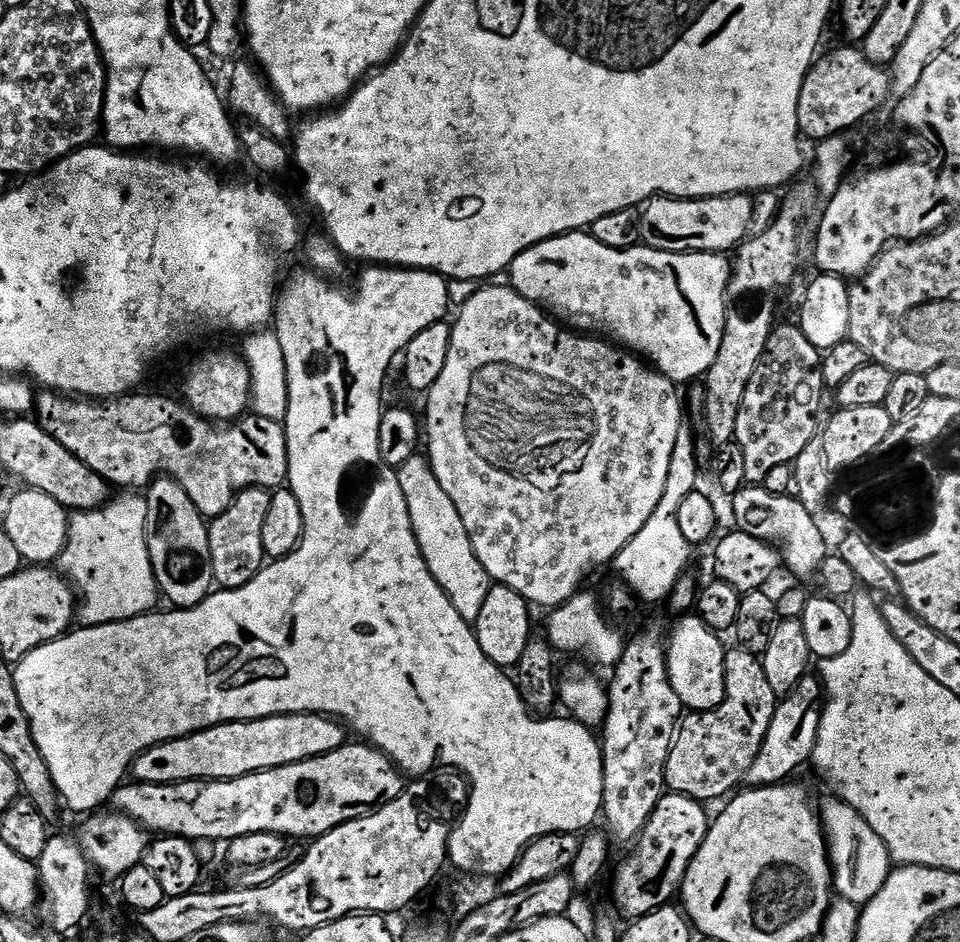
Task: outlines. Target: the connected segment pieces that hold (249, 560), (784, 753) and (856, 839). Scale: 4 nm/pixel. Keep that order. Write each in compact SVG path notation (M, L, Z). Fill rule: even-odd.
M247 488L234 498L234 502L220 516L211 517L208 526L212 578L221 589L241 588L265 567L262 526L270 510L272 492L267 488Z
M805 678L777 703L770 730L766 730L766 738L762 742L762 750L744 775L744 784L748 788L769 788L772 784L783 784L795 777L792 775L803 764L807 765L811 761L825 699L823 683L816 678Z
M839 798L831 799L819 805L818 815L830 849L834 892L841 899L863 906L876 897L882 886L886 886L886 878L893 870L894 861L886 850L886 842L870 830L870 822L866 822L854 806Z

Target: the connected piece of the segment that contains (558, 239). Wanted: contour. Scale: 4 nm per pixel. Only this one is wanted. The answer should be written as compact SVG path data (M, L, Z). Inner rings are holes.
M581 230L581 231L578 231L578 232L569 232L569 233L568 233L568 235L567 235L567 236L555 236L555 237L554 237L554 238L550 238L550 239L549 239L549 240L547 240L547 241L546 241L546 242L538 242L538 243L537 243L537 244L535 244L535 245L534 245L534 246L530 246L530 250L526 250L526 251L525 251L525 252L523 252L523 253L522 253L522 254L518 254L518 258L514 258L514 262L513 262L513 263L512 263L512 266L511 266L511 269L510 269L510 277L511 277L511 276L512 276L512 280L510 280L510 284L511 284L511 287L513 287L513 288L515 288L515 290L516 290L516 292L517 292L517 293L518 293L518 294L522 294L522 298L526 298L526 299L527 299L527 300L529 300L529 301L530 301L530 302L534 302L534 303L535 303L535 304L536 304L536 305L538 305L538 307L539 307L539 308L543 308L543 309L544 309L544 311L545 311L545 312L547 312L547 313L549 313L549 314L551 314L551 315L552 315L552 316L553 316L553 317L555 317L555 319L556 319L556 320L557 320L557 321L560 321L560 322L563 322L563 323L564 323L564 324L565 324L565 325L567 325L567 327L568 327L568 328L569 328L569 329L572 329L572 330L575 330L575 331L577 331L577 332L579 332L579 333L581 333L581 334L595 334L595 335L596 335L596 336L597 336L597 337L600 337L600 338L607 338L607 339L608 339L608 340L609 340L609 341L612 341L612 342L615 342L615 343L616 343L616 344L617 344L617 345L620 345L620 346L623 346L623 347L624 347L624 348L625 348L625 349L627 349L627 351L629 351L629 352L631 352L631 353L633 353L633 354L635 354L635 355L637 355L637 356L639 356L639 357L641 357L641 358L643 358L643 359L644 359L644 360L645 360L645 361L647 361L647 363L648 363L648 364L649 364L649 365L651 365L651 367L653 367L653 368L655 368L655 369L656 369L656 371L658 371L658 372L661 372L661 373L662 373L662 374L663 374L663 375L664 375L664 376L665 376L665 377L666 377L666 378L670 378L670 379L671 379L671 380L672 380L672 383L673 383L673 384L675 384L675 385L677 385L677 386L683 386L683 384L688 384L688 383L689 383L689 384L688 384L688 385L691 385L691 384L692 384L692 383L693 383L693 382L696 382L696 381L692 381L692 382L691 382L691 380L696 380L696 379L698 379L698 378L699 378L699 376L700 376L700 379L701 379L701 378L704 378L704 377L707 377L707 374L708 374L708 371L709 371L709 370L710 370L710 366L714 366L714 358L718 358L718 350L722 350L722 338L723 338L723 337L724 337L724 331L725 331L725 330L726 330L726 310L727 310L727 309L728 309L728 306L727 306L727 304L725 304L725 302L724 302L724 295L726 295L726 293L727 293L727 292L728 292L728 277L729 277L729 275L730 275L730 260L729 260L729 257L728 257L728 256L727 256L727 255L724 255L724 254L721 254L721 253L718 253L718 252L663 252L663 251L662 251L662 250L658 250L658 249L657 249L657 248L650 248L650 247L647 247L647 246L637 246L637 247L635 247L635 248L627 248L627 249L626 249L626 250L614 250L614 249L613 249L613 248L611 248L611 247L610 247L610 246L602 246L602 242L598 242L598 241L597 241L597 240L595 240L595 238L594 238L594 237L592 237L592 236L591 236L591 235L590 235L590 234L589 234L589 233L588 233L588 232L587 232L587 231L584 231L584 230Z

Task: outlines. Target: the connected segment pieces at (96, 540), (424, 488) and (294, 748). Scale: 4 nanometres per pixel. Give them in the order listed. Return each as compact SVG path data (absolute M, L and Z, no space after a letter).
M120 494L120 497L109 499L107 504L101 508L95 508L93 512L77 512L68 521L68 541L64 547L64 553L61 554L58 561L58 568L65 577L70 578L78 593L78 620L85 628L98 626L99 624L109 624L110 622L122 622L135 616L144 616L157 607L156 599L161 599L162 593L160 587L156 584L156 575L154 566L150 562L150 550L148 549L148 502L140 494Z
M423 455L411 456L401 468L396 469L396 477L398 486L402 486L412 529L430 574L434 574L438 586L442 586L448 595L454 610L462 614L466 623L475 625L486 602L486 594L490 594L494 582L486 574L482 562L478 562L478 554L474 554L474 546L470 542L466 522L462 522L462 514L458 514L458 506L450 502L450 494L442 490L442 482L438 482L432 473L432 465Z
M313 712L271 716L261 720L239 720L233 724L219 724L190 734L186 738L178 738L148 748L132 763L130 772L142 784L181 784L187 780L233 780L246 774L265 772L278 766L290 766L294 762L330 754L346 742L344 732L346 733L345 725L339 720L333 720L330 716L319 716Z

